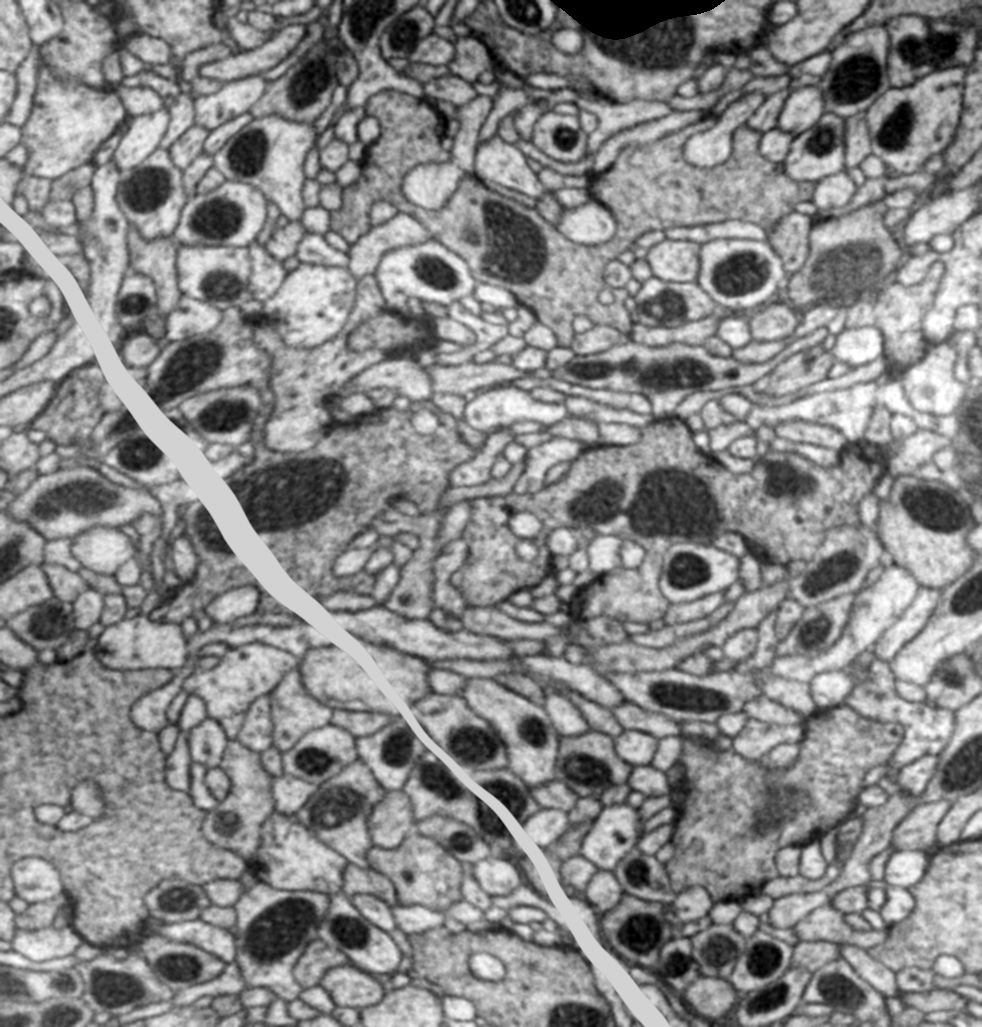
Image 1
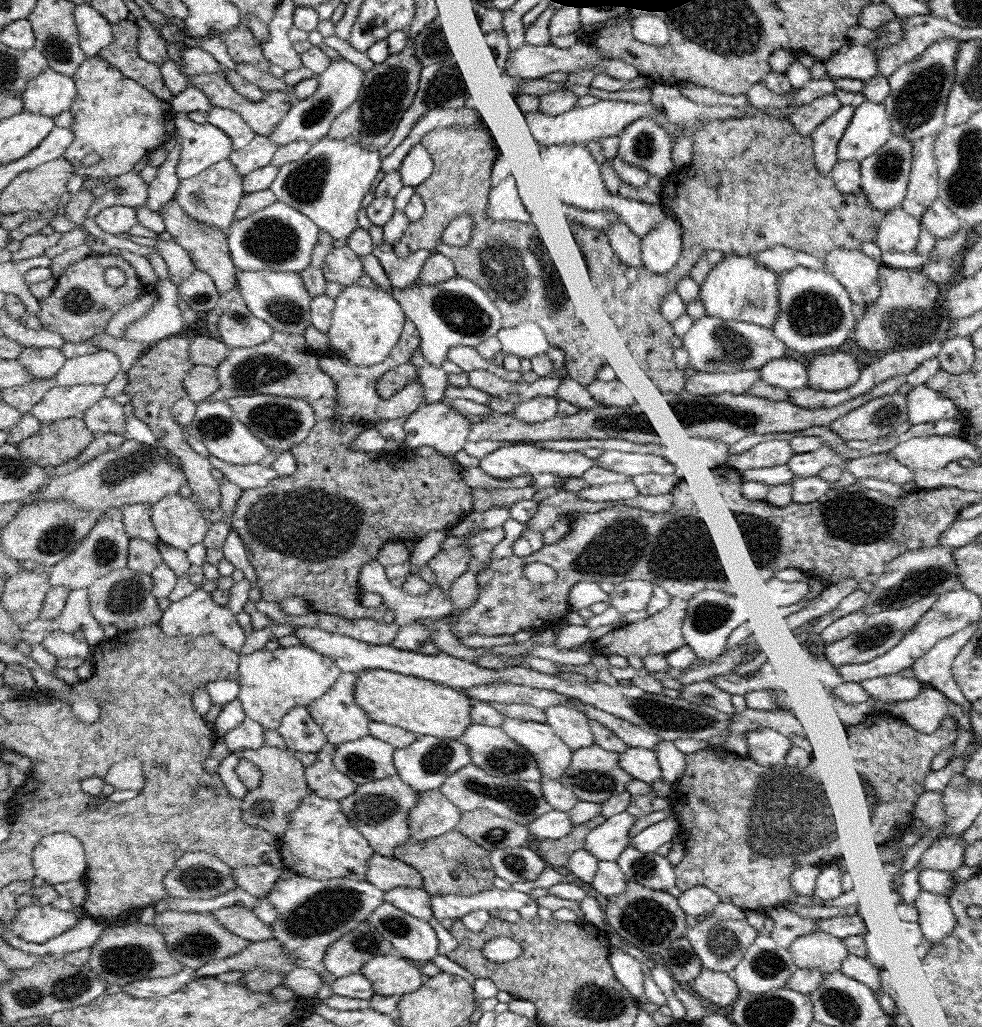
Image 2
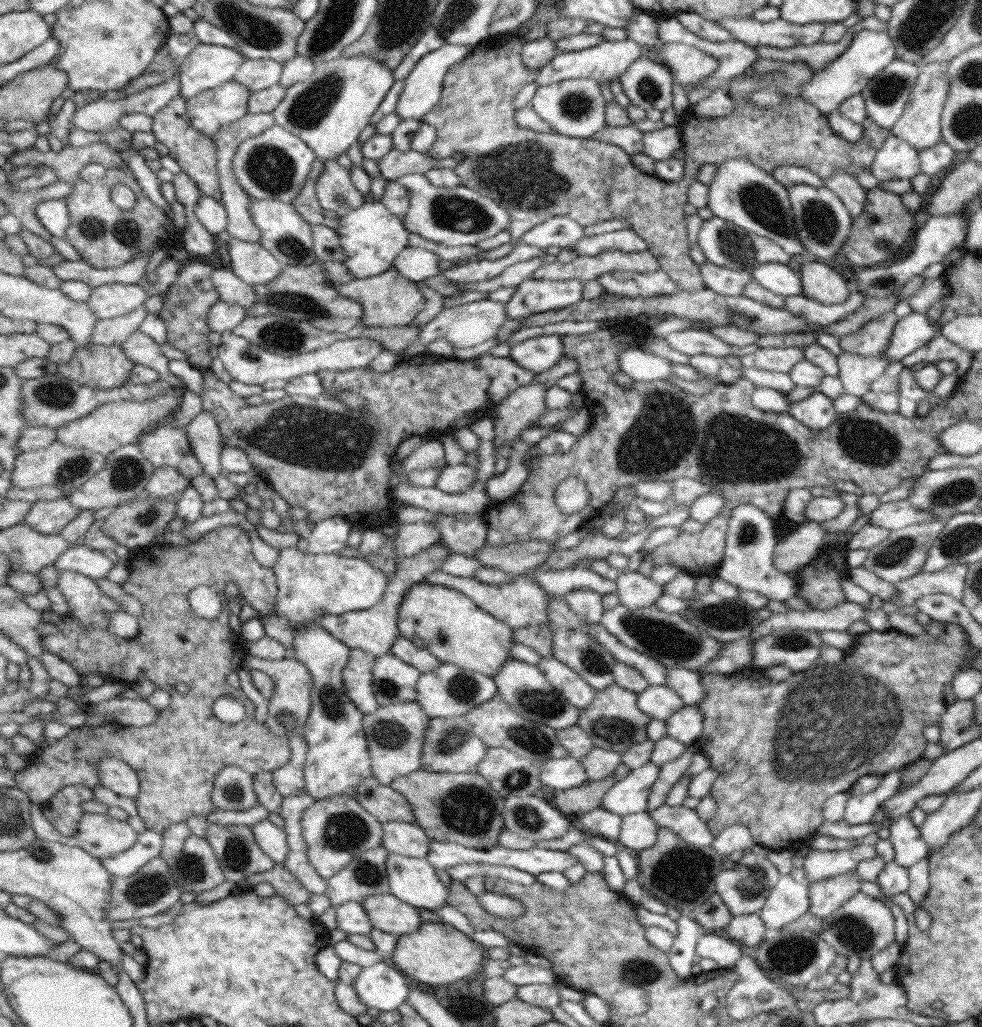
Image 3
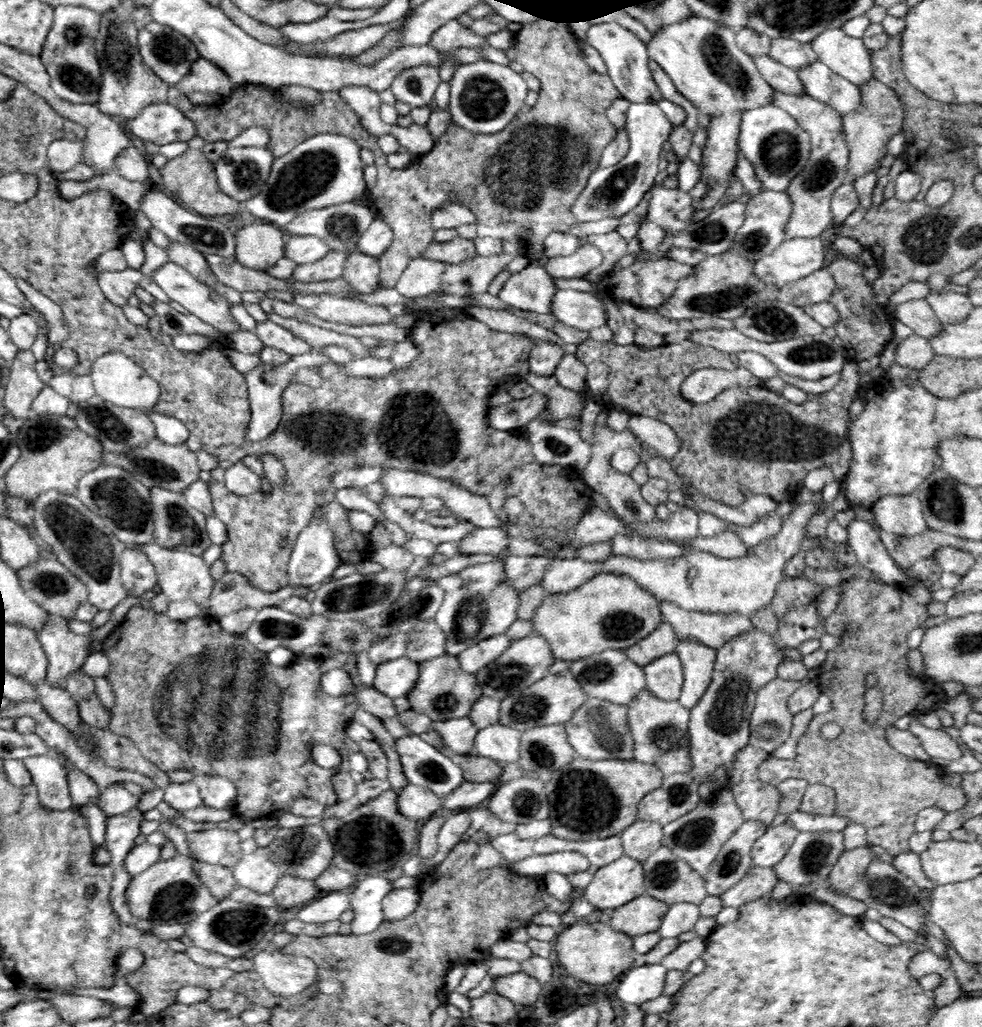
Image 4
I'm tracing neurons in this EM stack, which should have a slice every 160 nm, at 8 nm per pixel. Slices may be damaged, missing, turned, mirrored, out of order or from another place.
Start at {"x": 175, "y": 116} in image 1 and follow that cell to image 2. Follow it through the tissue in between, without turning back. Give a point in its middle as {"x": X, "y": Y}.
{"x": 230, "y": 121}

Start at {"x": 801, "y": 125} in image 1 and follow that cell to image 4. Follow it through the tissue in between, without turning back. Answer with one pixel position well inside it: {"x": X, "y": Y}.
{"x": 245, "y": 61}

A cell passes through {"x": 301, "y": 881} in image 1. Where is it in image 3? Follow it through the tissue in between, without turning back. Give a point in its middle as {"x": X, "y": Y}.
{"x": 337, "y": 757}

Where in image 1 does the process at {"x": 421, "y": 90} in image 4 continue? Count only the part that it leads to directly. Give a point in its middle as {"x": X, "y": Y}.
{"x": 560, "y": 137}

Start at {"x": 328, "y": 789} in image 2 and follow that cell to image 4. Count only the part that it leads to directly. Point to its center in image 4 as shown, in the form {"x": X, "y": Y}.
{"x": 698, "y": 662}

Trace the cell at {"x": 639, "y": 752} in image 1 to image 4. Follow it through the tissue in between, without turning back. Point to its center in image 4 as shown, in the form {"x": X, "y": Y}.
{"x": 395, "y": 678}

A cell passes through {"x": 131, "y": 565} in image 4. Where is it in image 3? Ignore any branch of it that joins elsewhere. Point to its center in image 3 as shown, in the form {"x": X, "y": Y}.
{"x": 943, "y": 607}

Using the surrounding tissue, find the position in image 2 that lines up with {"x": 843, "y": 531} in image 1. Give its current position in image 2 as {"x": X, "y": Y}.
{"x": 908, "y": 562}

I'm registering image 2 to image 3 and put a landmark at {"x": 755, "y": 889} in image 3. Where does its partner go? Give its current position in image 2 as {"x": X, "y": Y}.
{"x": 724, "y": 943}

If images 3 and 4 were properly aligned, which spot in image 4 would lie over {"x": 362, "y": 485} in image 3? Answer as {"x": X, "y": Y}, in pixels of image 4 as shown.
{"x": 697, "y": 477}

